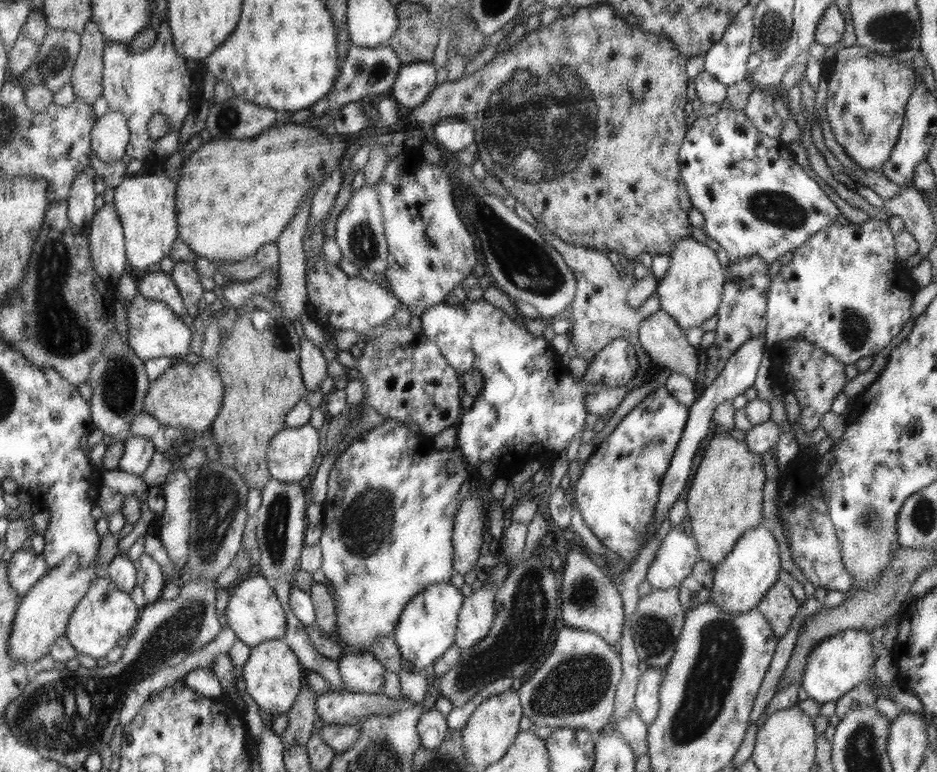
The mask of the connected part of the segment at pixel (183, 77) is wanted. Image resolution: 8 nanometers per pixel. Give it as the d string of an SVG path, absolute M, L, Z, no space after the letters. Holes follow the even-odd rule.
M155 25L159 40L150 49L142 53L130 53L128 44L109 43L104 54L104 76L102 96L108 101L109 111L120 112L126 118L130 131L130 138L126 147L126 154L131 158L148 159L155 164L161 163L180 146L178 130L184 125L184 119L190 114L192 106L200 102L200 94L192 94L194 78L192 72L186 68L184 57L172 46L158 48L159 41L170 41L170 31L167 25ZM154 114L162 114L168 121L168 132L160 138L150 138L148 123Z

